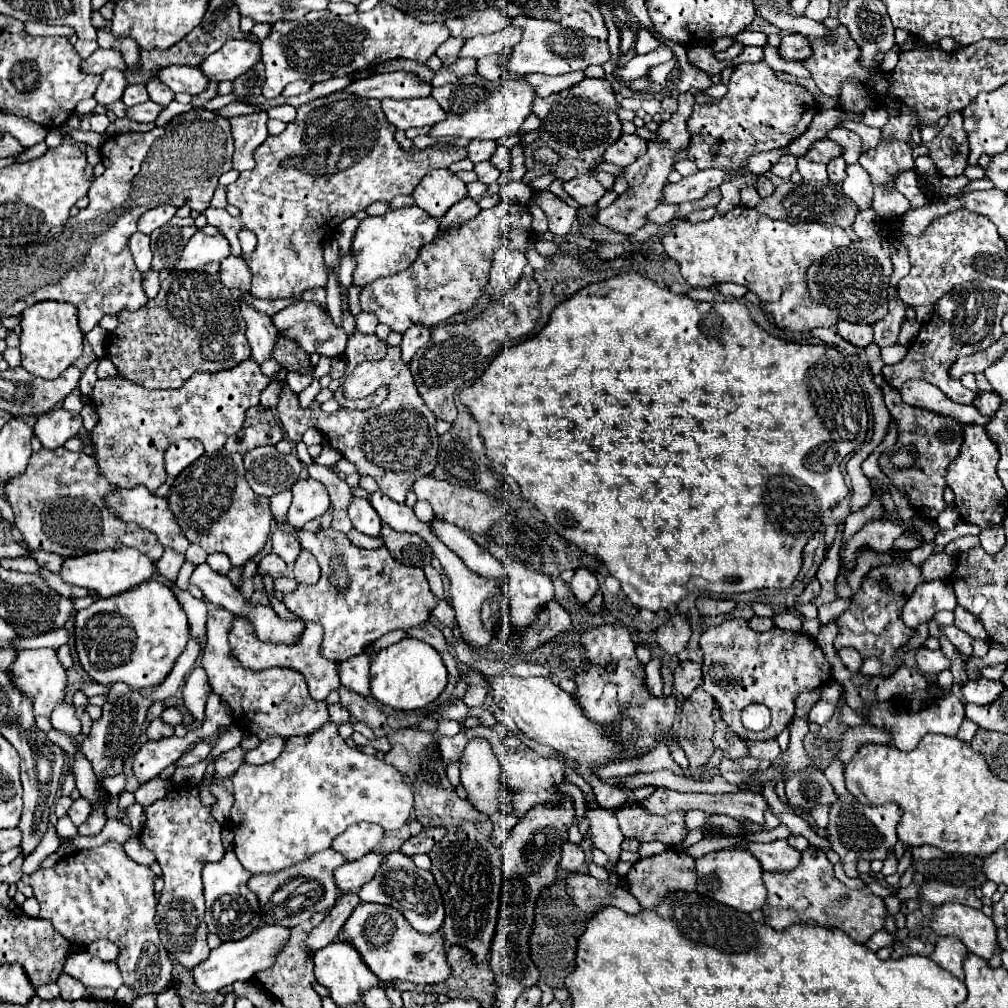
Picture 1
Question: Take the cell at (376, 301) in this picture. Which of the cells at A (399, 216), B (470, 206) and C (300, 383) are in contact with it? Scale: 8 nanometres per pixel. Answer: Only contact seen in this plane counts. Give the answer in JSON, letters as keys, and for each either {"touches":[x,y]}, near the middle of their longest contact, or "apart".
{"A":{"touches":[404,269]},"B":{"touches":[460,225]},"C":"apart"}

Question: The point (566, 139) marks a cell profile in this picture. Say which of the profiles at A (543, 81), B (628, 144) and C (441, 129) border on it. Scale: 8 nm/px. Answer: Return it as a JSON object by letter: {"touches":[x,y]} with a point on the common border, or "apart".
{"A":{"touches":[561,90]},"B":{"touches":[609,146]},"C":{"touches":[532,103]}}

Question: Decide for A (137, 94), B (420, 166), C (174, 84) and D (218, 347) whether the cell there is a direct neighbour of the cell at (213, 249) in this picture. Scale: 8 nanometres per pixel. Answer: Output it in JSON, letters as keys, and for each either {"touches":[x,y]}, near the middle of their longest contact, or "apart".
{"A":"apart","B":{"touches":[228,241]},"C":"apart","D":{"touches":[188,270]}}

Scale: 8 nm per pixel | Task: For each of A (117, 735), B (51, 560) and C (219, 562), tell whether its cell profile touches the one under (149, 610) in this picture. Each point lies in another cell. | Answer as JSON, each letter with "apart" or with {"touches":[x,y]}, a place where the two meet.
{"A":{"touches":[126,684]},"B":"apart","C":"apart"}

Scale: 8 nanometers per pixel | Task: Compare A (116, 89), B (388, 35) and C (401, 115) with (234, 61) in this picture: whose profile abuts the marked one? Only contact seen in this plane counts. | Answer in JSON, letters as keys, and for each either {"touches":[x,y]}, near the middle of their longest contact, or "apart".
{"A":"apart","B":{"touches":[260,51]},"C":"apart"}

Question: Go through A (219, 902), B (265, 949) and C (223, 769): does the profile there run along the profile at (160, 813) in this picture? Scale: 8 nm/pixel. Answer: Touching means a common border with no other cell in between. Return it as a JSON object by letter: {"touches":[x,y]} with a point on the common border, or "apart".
{"A":{"touches":[203,889]},"B":{"touches":[203,960]},"C":"apart"}

